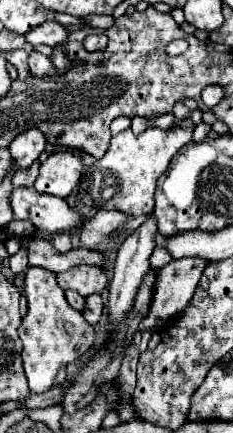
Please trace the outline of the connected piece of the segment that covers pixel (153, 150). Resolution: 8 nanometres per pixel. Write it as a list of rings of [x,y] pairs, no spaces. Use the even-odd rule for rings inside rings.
[[[187,117],[185,121],[175,123],[171,129],[147,127],[143,133],[135,135],[131,129],[113,135],[109,151],[103,159],[95,161],[93,169],[87,171],[79,183],[79,199],[97,209],[117,209],[129,213],[133,217],[147,215],[155,207],[155,185],[159,175],[163,175],[171,163],[171,159],[179,153],[181,147],[191,143],[193,121]]]

